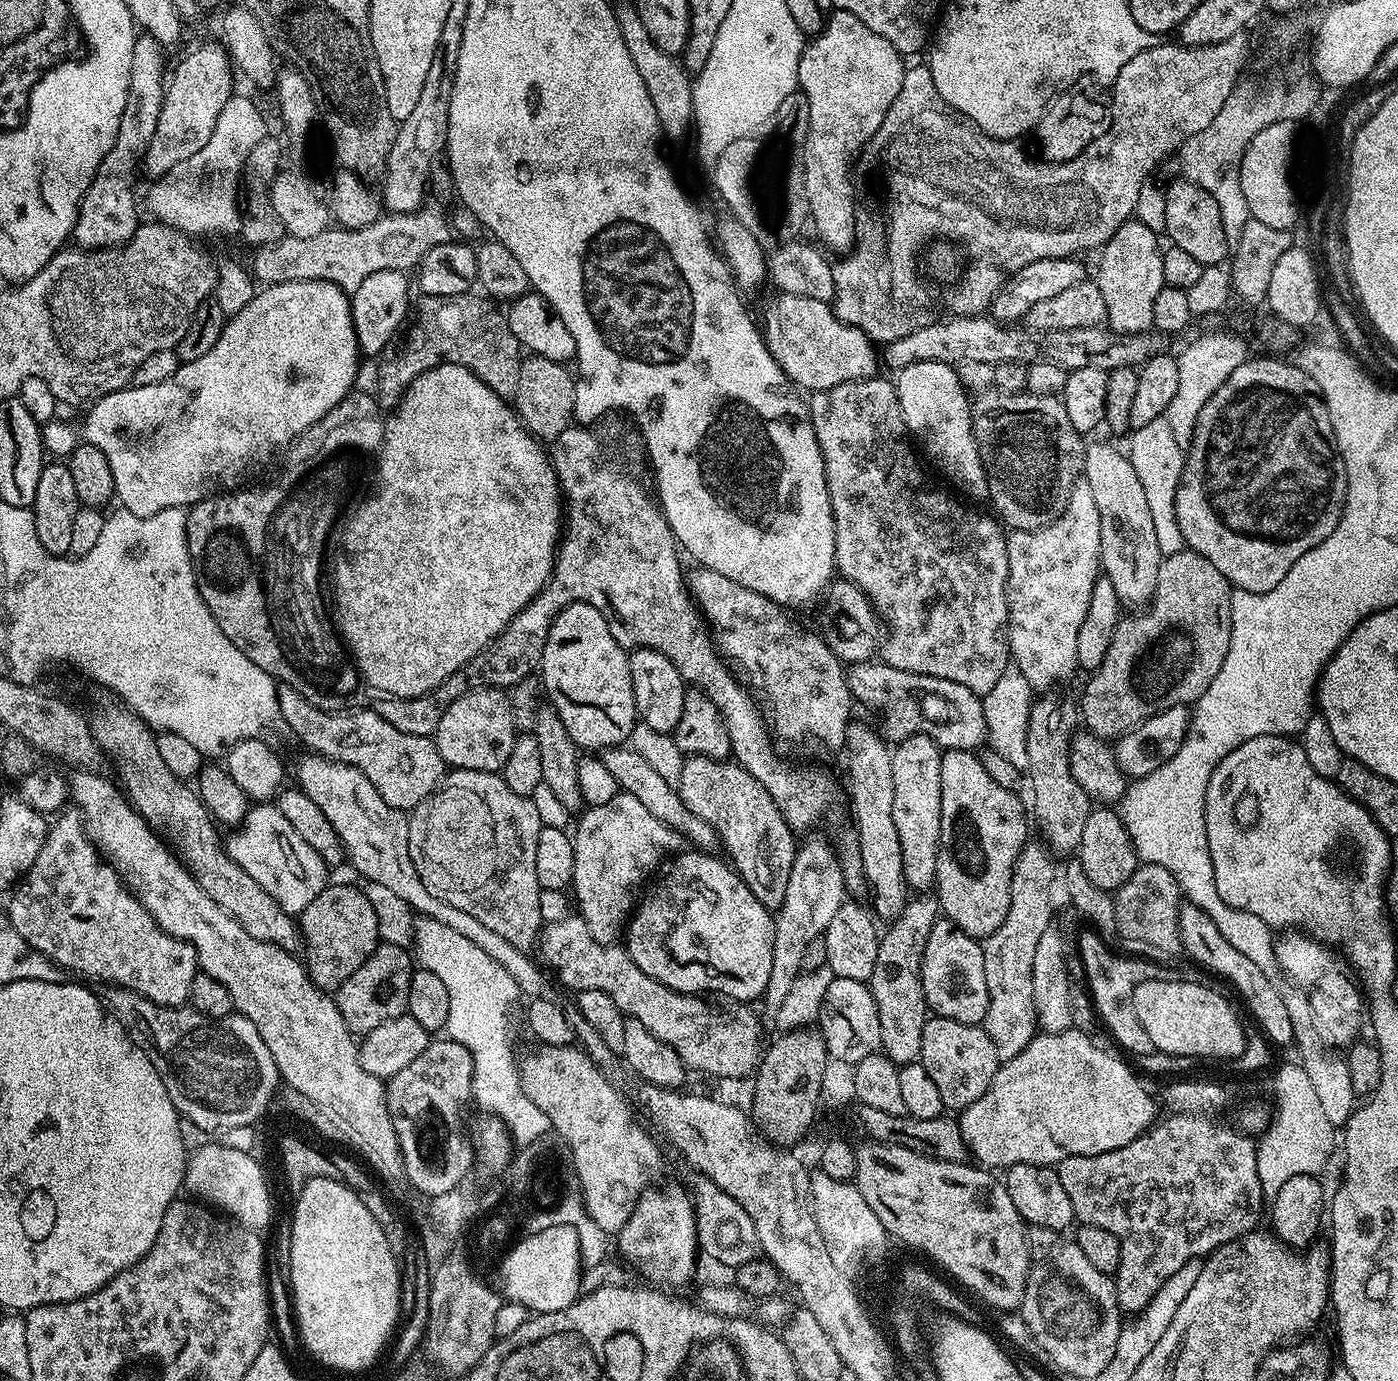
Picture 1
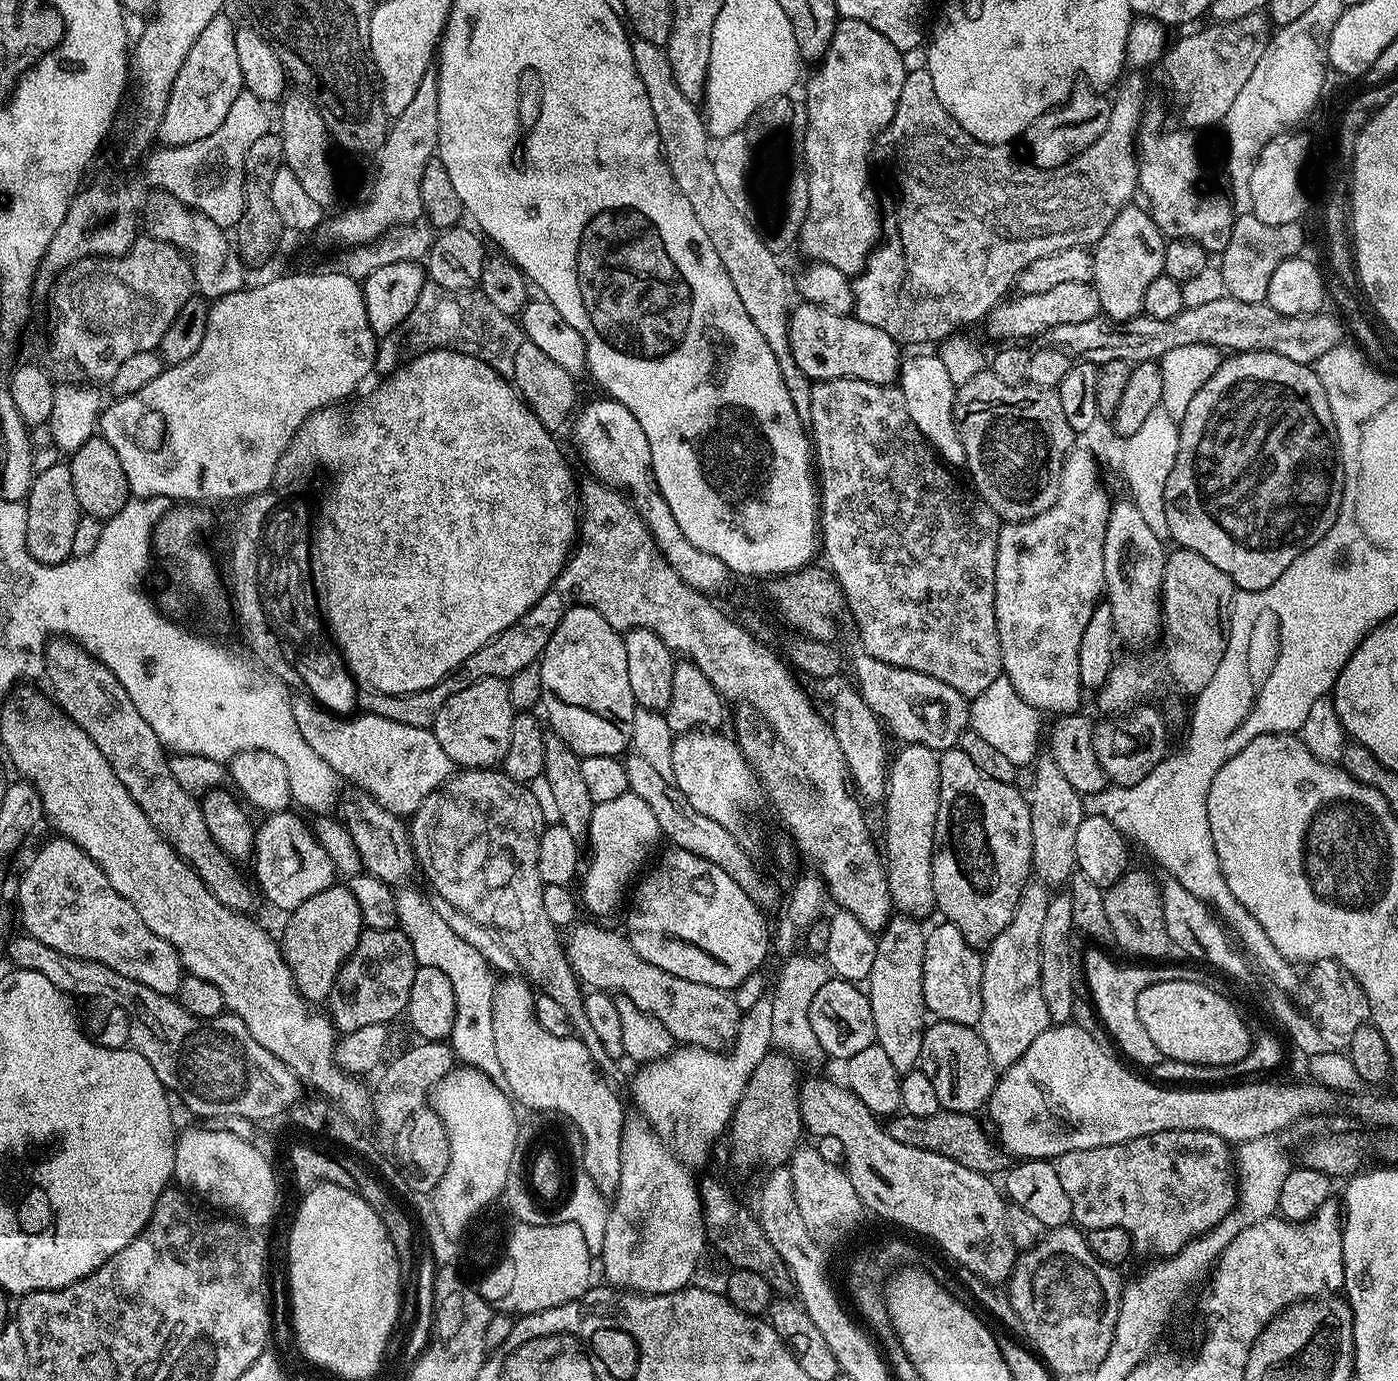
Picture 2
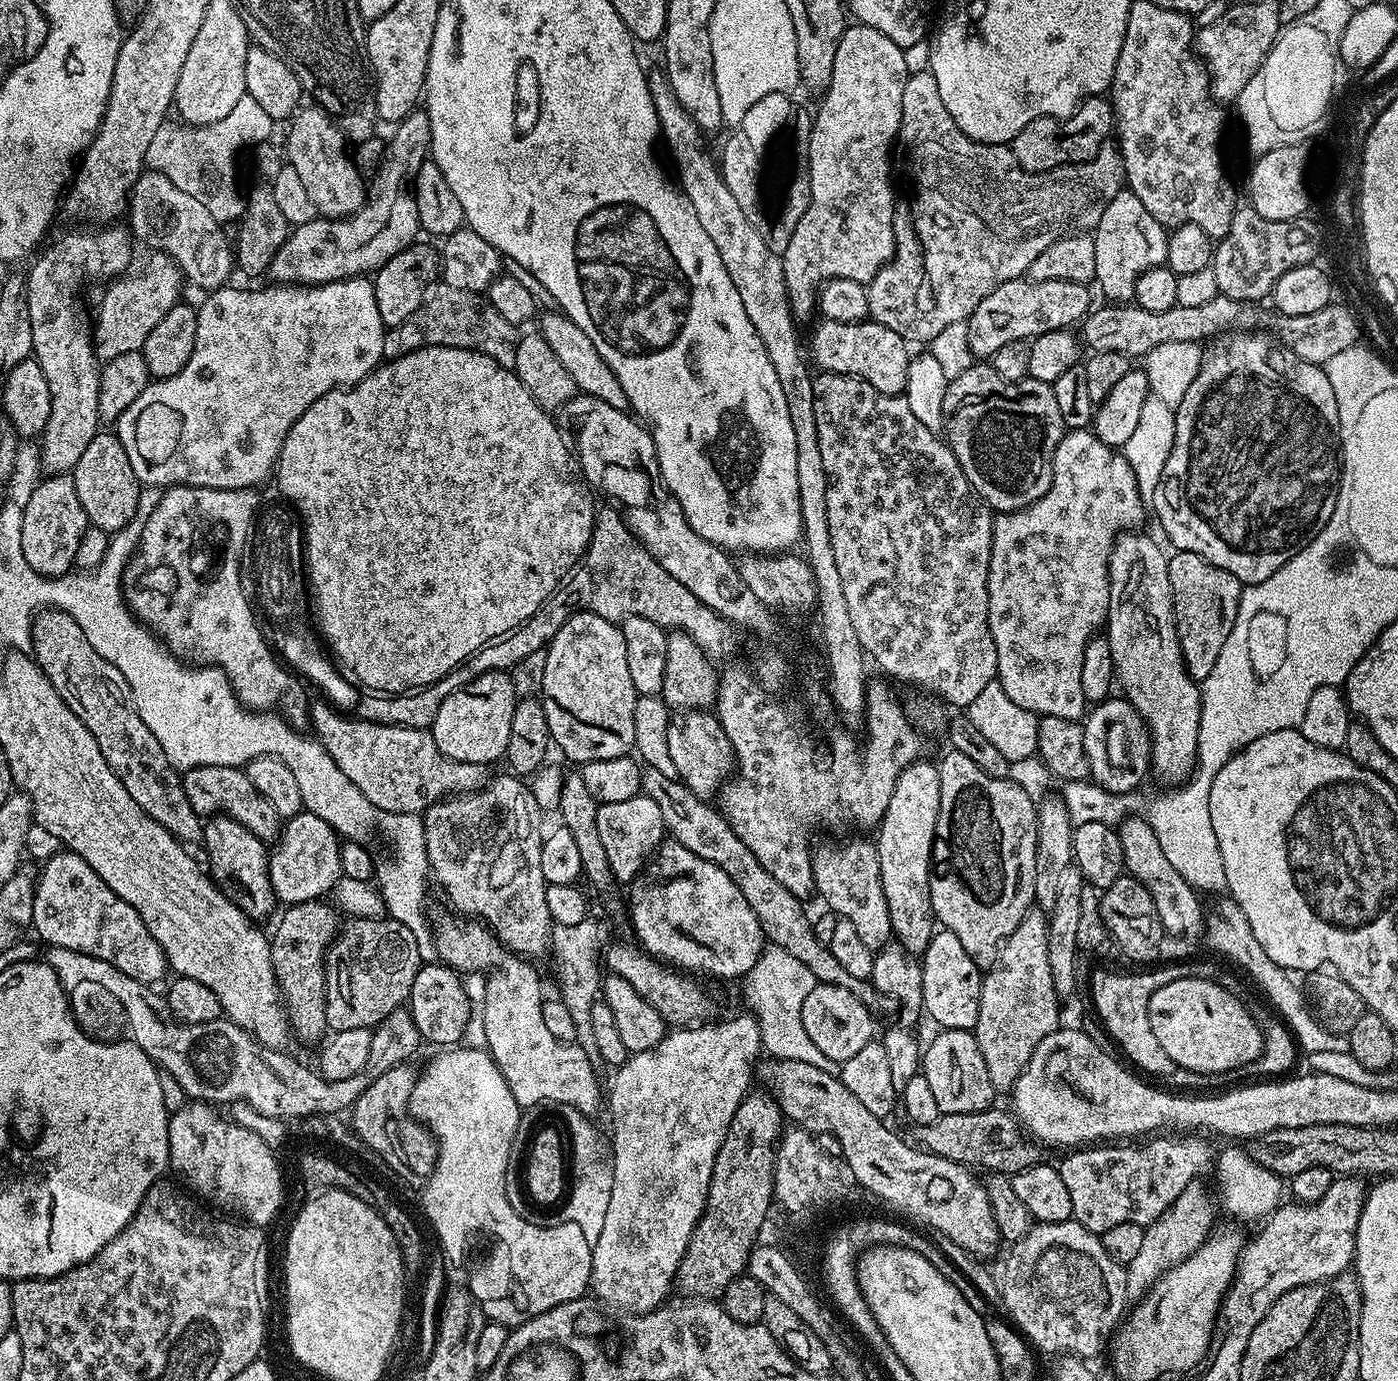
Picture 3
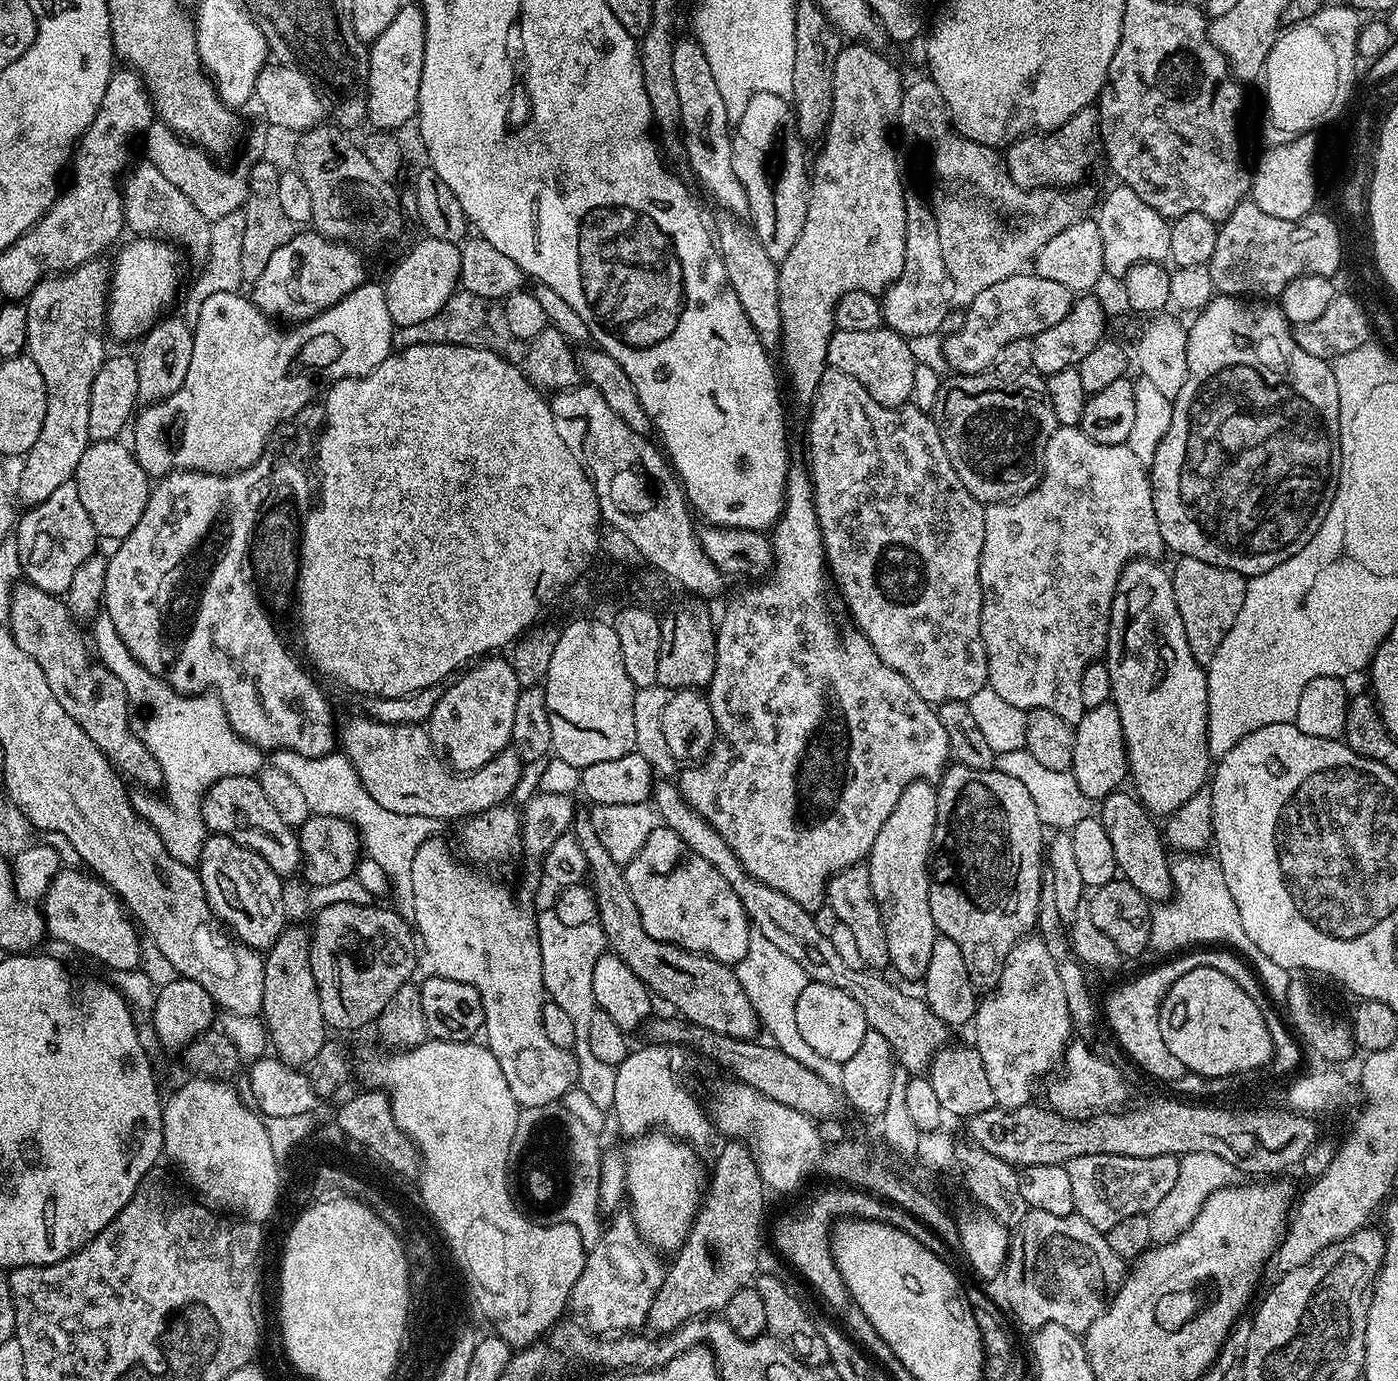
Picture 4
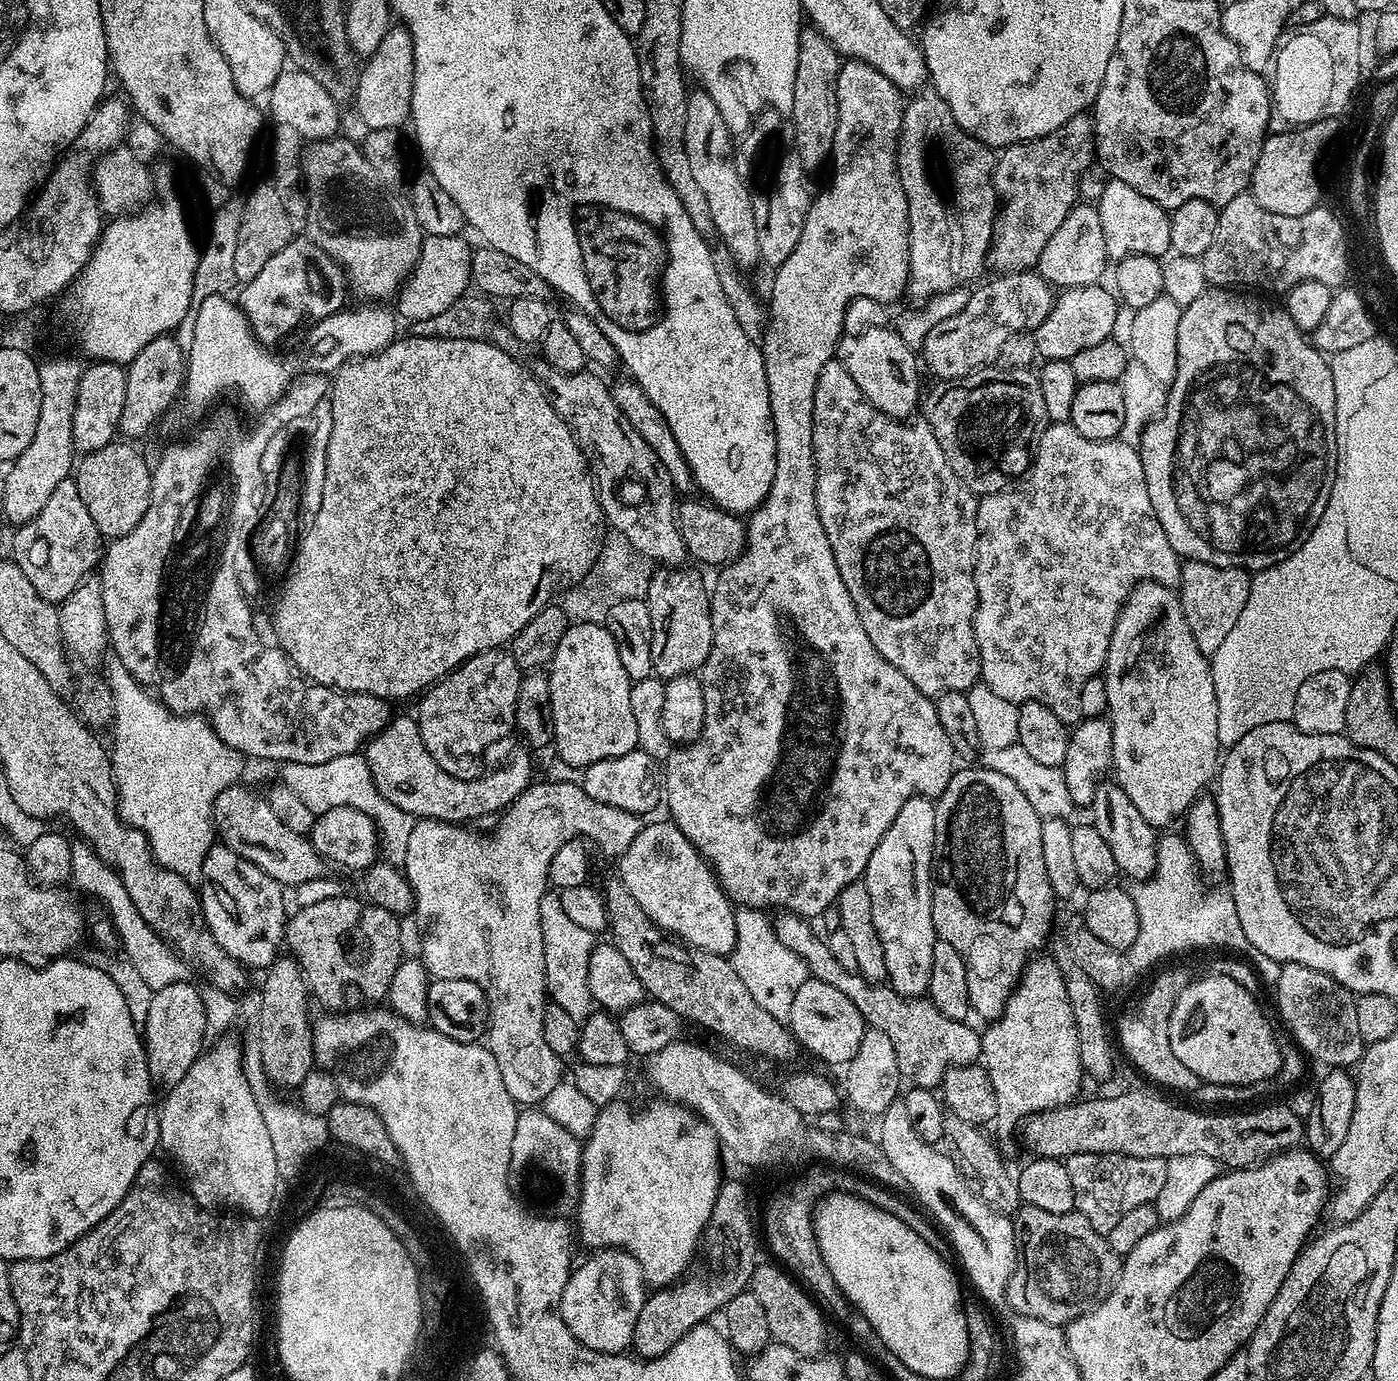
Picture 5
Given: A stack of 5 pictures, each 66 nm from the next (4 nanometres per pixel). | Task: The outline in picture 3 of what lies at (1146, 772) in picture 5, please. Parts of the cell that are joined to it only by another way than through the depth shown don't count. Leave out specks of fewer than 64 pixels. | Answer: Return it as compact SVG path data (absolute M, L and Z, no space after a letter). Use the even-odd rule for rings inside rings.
M1136 530L1125 531L1112 548L1108 563L1110 606L1106 635L1110 642L1110 654L1114 658L1119 691L1120 688L1124 691L1121 692L1123 699L1128 700L1144 719L1148 726L1148 734L1152 737L1151 771L1176 784L1187 780L1196 769L1201 685L1188 673L1180 649L1180 639L1176 633L1174 598L1168 577L1168 556L1150 537L1139 536L1138 533Z

